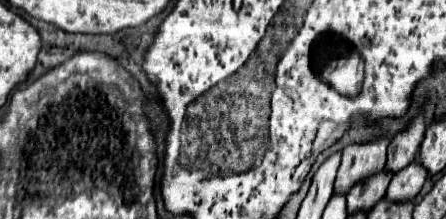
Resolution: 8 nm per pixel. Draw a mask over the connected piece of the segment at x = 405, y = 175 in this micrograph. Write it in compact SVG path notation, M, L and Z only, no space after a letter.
M415 160L411 166L403 168L399 174L391 178L391 184L387 188L387 196L391 202L411 202L423 188L423 182L427 178L427 170L421 170L423 166Z

